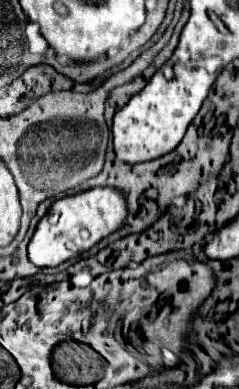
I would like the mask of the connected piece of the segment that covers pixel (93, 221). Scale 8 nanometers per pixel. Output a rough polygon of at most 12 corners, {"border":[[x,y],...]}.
{"border":[[118,188],[60,198],[38,222],[30,260],[58,266],[128,216]]}

